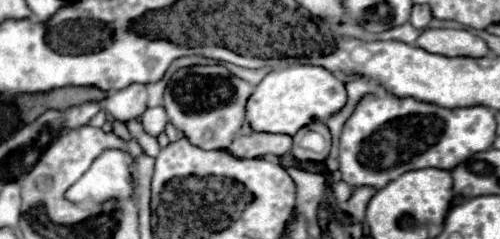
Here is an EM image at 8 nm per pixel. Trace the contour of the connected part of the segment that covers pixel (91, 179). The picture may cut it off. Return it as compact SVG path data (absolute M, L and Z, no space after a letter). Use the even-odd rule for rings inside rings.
M132 139L128 141L126 149L104 149L90 165L90 169L66 191L66 199L72 203L92 201L92 203L106 203L108 199L130 199L134 195L134 181L132 181L132 163L140 155L140 145Z

